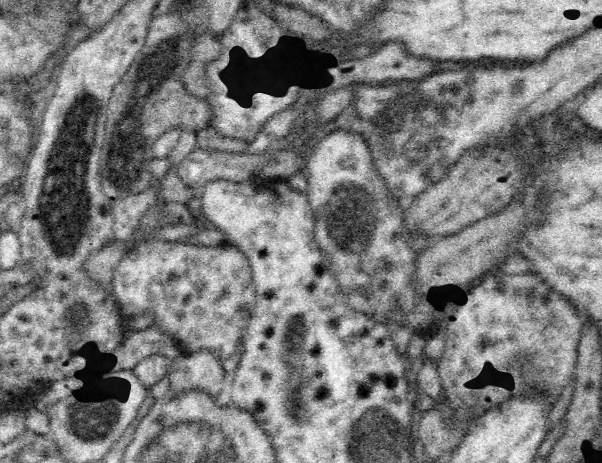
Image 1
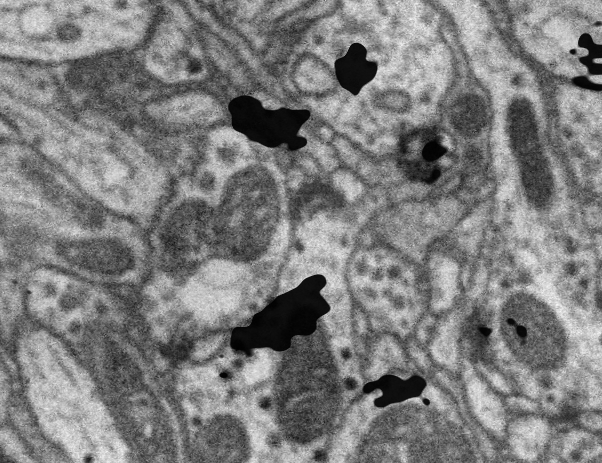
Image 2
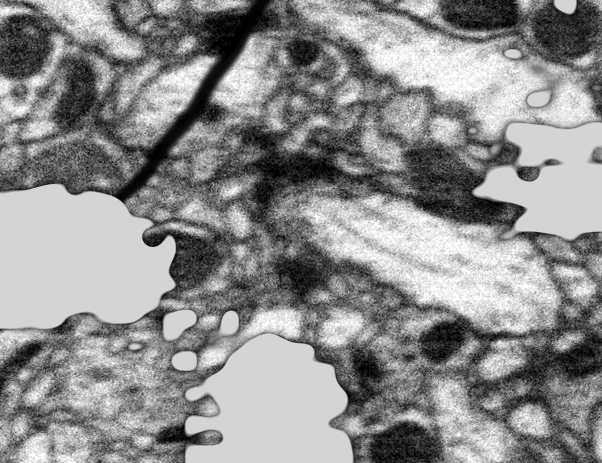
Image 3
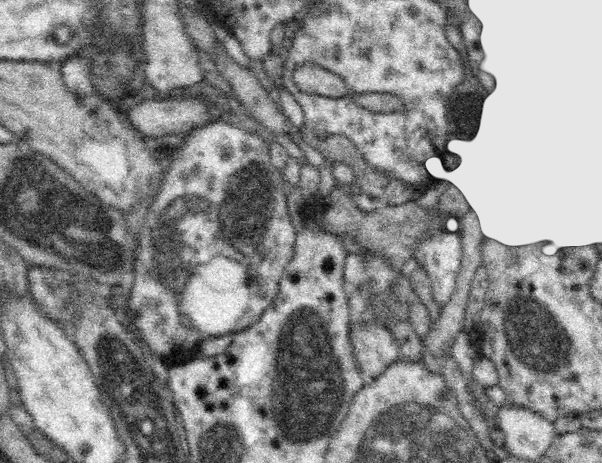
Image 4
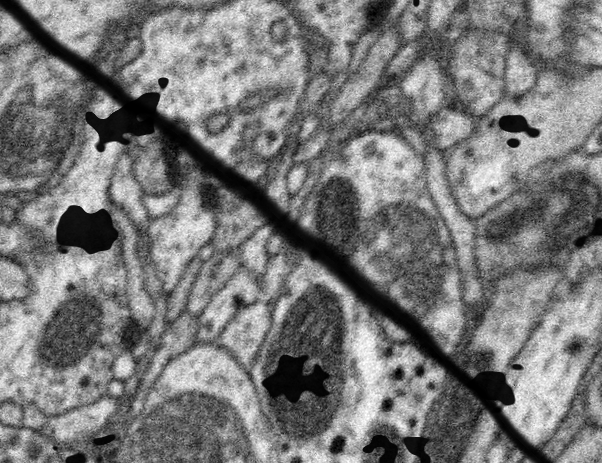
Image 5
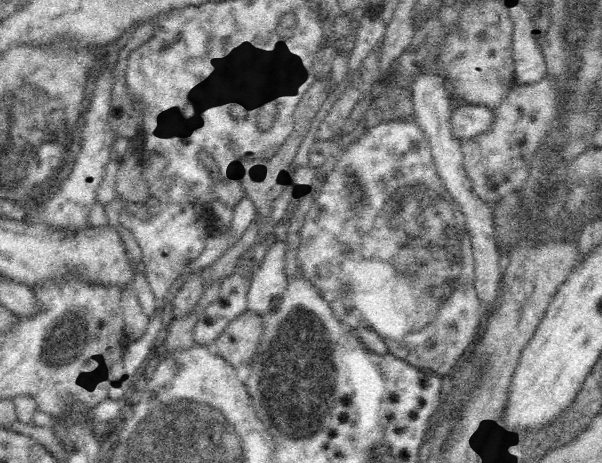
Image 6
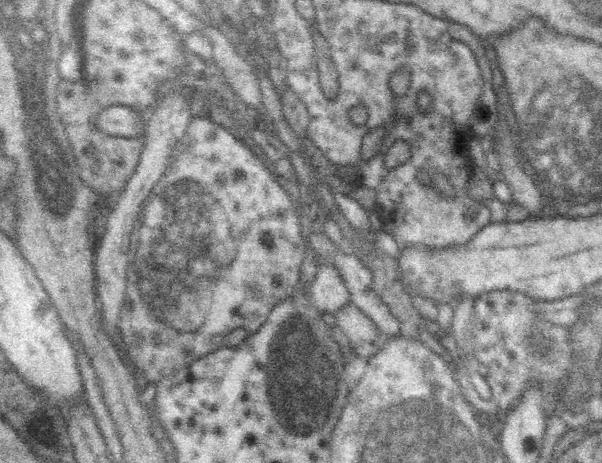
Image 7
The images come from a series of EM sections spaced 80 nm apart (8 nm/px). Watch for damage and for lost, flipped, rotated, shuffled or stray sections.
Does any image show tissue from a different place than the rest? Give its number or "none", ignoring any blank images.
3

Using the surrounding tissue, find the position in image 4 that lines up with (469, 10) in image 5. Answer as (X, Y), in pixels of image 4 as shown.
(128, 5)

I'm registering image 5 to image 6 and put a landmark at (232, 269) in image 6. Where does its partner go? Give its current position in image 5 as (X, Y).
(250, 250)

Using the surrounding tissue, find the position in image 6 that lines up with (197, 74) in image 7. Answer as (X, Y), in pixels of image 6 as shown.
(404, 74)

